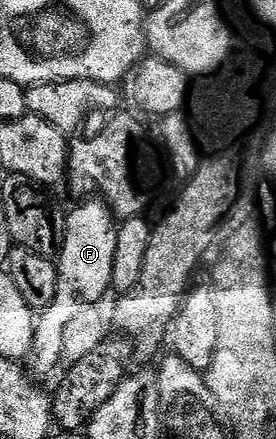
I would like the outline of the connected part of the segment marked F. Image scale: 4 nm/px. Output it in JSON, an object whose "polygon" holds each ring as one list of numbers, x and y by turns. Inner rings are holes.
{"polygon":[[86,200,74,211,66,214,66,239,62,245,61,254,57,255,58,267,58,295,54,303,44,311,45,317,50,317,46,322,37,327,34,332,34,346,30,350,29,369,33,377,42,380,42,377,60,362,60,338,56,328,62,327,74,311,83,304,94,304,111,289,112,260,116,256,116,236,118,226,110,207,101,200]]}

